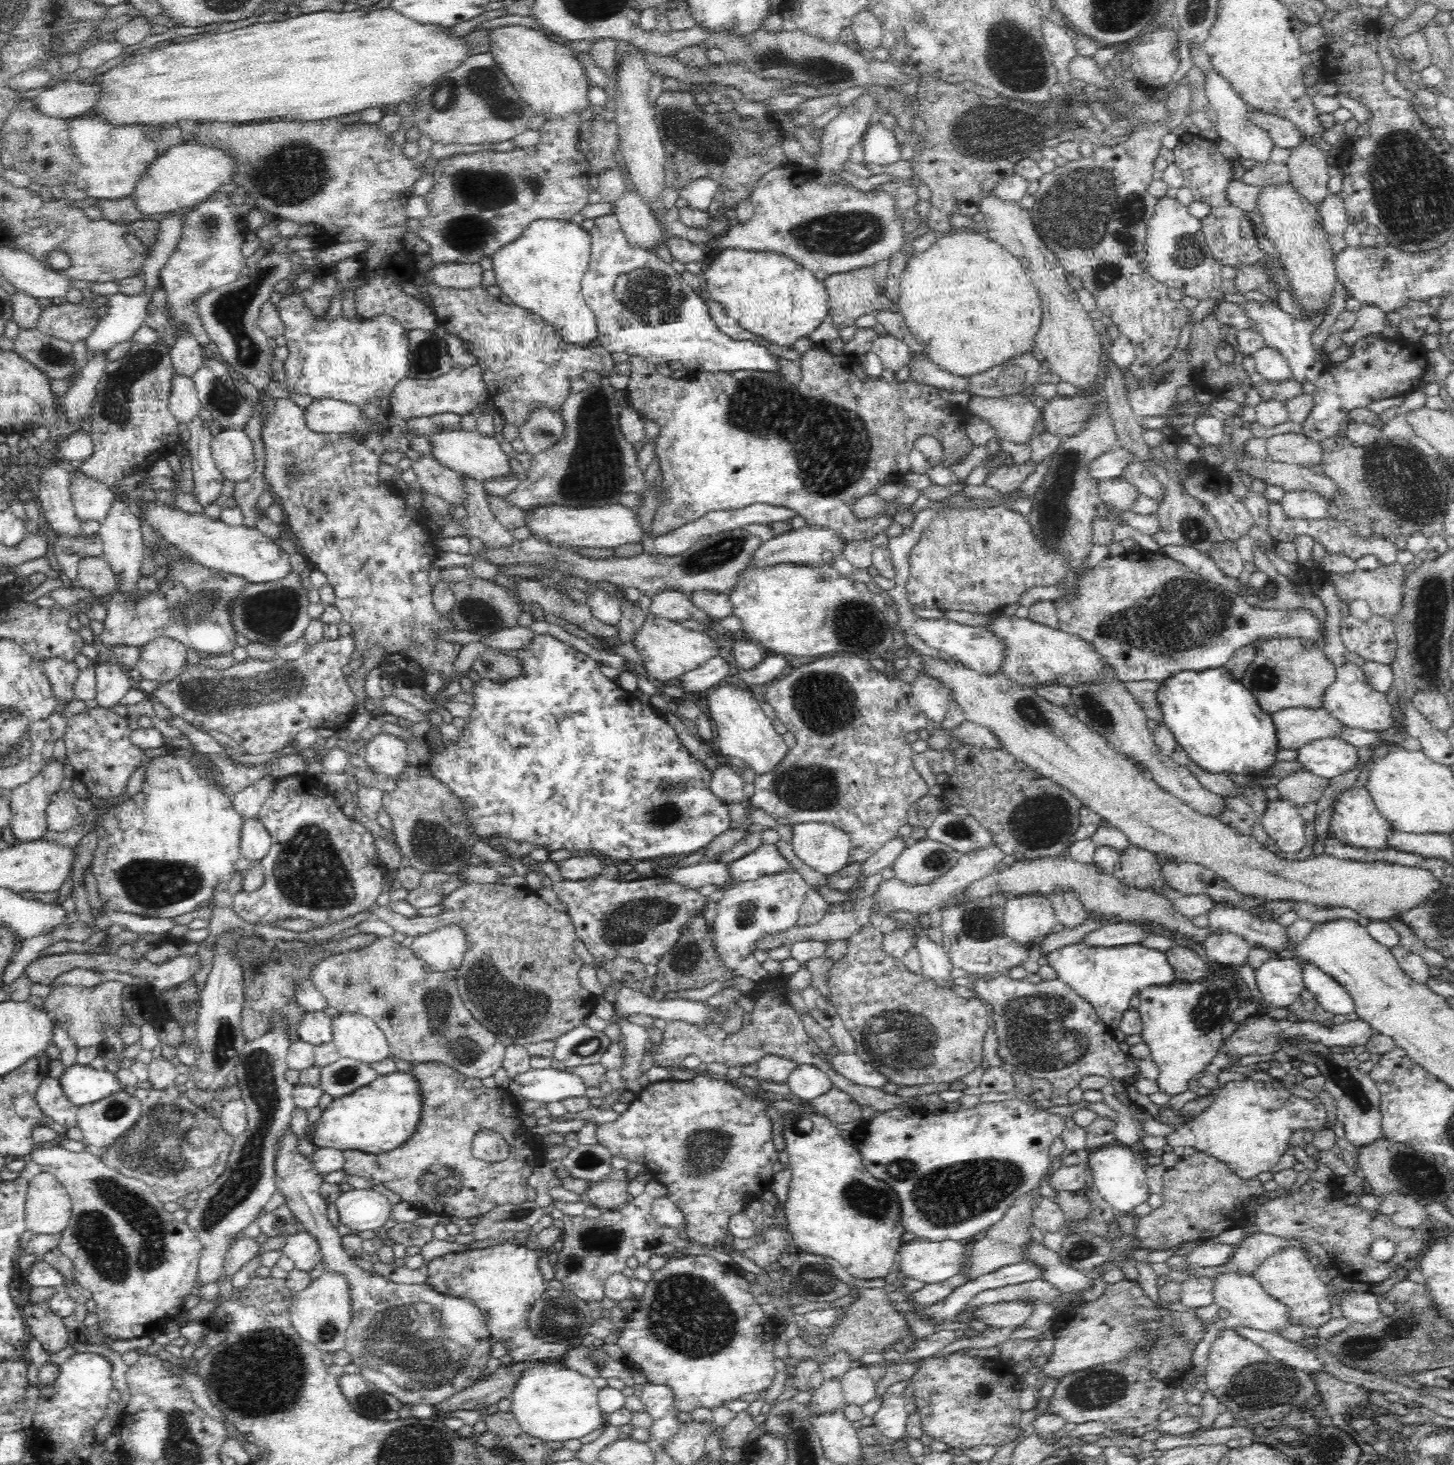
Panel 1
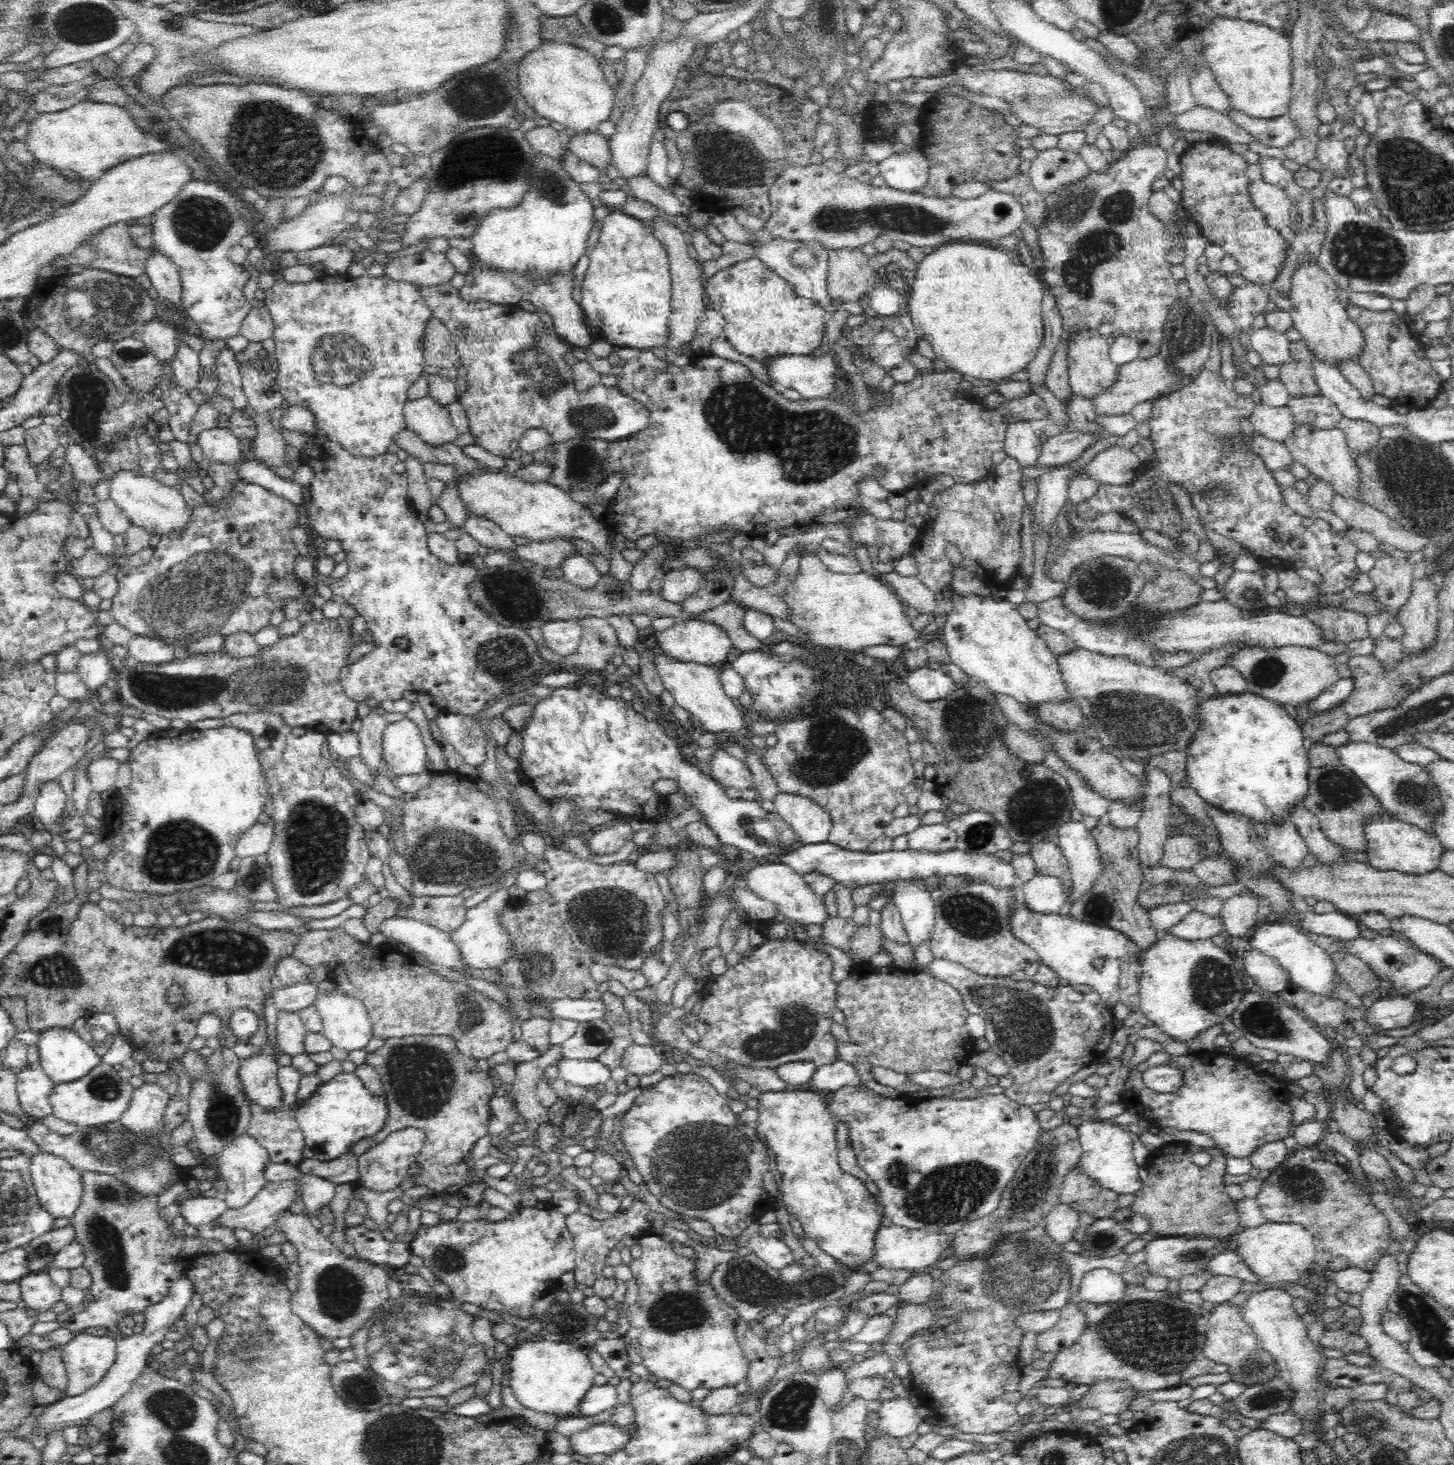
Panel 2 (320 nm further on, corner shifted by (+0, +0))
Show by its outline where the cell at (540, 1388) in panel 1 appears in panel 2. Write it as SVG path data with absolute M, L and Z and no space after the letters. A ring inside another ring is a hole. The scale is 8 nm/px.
M546 1337L538 1341L519 1342L510 1354L506 1365L509 1386L524 1408L559 1419L580 1415L580 1405L586 1392L595 1385L596 1374L585 1350L579 1345Z

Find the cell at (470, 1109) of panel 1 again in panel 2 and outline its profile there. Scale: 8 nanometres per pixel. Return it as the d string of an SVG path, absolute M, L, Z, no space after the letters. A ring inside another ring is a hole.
M418 1036L418 1037L404 1037L404 1038L390 1038L388 1040L384 1040L384 1044L378 1048L378 1050L368 1053L365 1058L365 1064L370 1064L374 1066L375 1070L378 1070L380 1077L382 1078L382 1085L385 1091L386 1099L389 1103L389 1116L386 1127L377 1135L372 1136L371 1138L363 1139L361 1142L354 1144L345 1154L338 1158L334 1158L334 1160L328 1162L322 1162L318 1160L306 1159L302 1160L300 1164L298 1164L297 1168L301 1170L304 1174L311 1174L312 1176L316 1176L318 1178L323 1178L328 1182L339 1185L339 1184L352 1184L354 1185L356 1181L360 1178L360 1167L358 1167L358 1158L362 1157L366 1154L367 1151L370 1151L372 1148L378 1146L382 1142L386 1141L386 1138L389 1138L392 1134L401 1132L402 1130L407 1130L408 1128L414 1128L422 1131L425 1135L425 1144L420 1152L420 1155L416 1159L416 1164L418 1164L418 1168L420 1168L420 1172L418 1172L418 1176L416 1176L416 1180L414 1180L414 1186L424 1186L424 1188L428 1188L431 1192L437 1192L442 1195L442 1192L446 1192L448 1188L466 1188L468 1184L478 1184L480 1187L490 1188L490 1184L488 1186L483 1186L484 1180L482 1180L482 1176L478 1174L478 1177L472 1176L472 1172L474 1172L474 1168L472 1167L472 1160L470 1160L470 1156L472 1156L472 1150L474 1150L474 1146L476 1146L476 1142L480 1140L480 1138L486 1137L492 1130L490 1128L490 1120L491 1120L491 1111L490 1104L491 1101L498 1096L498 1093L502 1088L499 1085L499 1078L496 1072L484 1072L478 1068L478 1062L476 1059L467 1057L462 1054L452 1041L448 1037L443 1036Z

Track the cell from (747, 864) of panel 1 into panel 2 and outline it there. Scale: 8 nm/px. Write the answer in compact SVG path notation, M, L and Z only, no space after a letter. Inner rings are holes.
M835 841L822 844L798 845L790 850L770 858L771 861L787 866L794 874L804 878L807 875L822 875L850 889L869 884L884 884L892 881L911 881L927 879L932 876L948 875L970 877L970 881L984 882L995 887L1021 885L1014 868L992 854L976 854L952 850L946 854L914 852L909 848L890 850L882 854L868 854L865 850L852 852L838 846Z

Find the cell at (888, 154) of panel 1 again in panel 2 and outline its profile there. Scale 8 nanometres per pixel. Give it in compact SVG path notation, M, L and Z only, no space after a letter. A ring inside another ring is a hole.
M915 148L912 152L892 154L877 166L886 185L896 190L920 193L926 184L930 168L924 155Z

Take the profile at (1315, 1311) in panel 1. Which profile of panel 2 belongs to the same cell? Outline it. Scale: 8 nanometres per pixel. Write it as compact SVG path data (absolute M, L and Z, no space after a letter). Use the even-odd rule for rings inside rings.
M1266 1222L1256 1229L1241 1230L1234 1238L1234 1251L1255 1274L1257 1282L1272 1289L1286 1286L1304 1286L1310 1278L1310 1270L1316 1265L1315 1242L1312 1234L1296 1224Z

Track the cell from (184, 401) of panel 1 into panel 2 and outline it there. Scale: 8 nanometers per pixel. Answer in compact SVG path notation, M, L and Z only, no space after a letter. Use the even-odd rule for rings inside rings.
M154 317L148 321L143 327L142 341L146 348L156 355L156 358L162 364L172 366L174 354L178 347L178 339L176 339L176 330L166 322L163 322L160 317Z

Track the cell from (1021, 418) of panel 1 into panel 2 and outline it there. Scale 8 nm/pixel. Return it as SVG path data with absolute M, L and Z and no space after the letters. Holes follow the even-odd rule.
M1016 421L1007 424L1004 450L1018 460L1021 468L1032 466L1041 451L1042 442L1038 431L1030 421Z

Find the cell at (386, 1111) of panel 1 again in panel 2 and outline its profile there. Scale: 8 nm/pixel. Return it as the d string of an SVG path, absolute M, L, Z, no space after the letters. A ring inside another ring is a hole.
M342 1072L295 1108L295 1120L305 1137L304 1158L328 1162L345 1154L354 1144L377 1136L385 1127L389 1103L385 1094L369 1092L354 1073Z

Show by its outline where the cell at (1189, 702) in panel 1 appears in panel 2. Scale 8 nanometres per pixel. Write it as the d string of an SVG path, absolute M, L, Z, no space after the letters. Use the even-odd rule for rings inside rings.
M1216 693L1203 699L1193 712L1198 728L1185 748L1188 784L1198 791L1204 802L1210 802L1226 811L1234 811L1256 823L1275 823L1287 820L1290 805L1301 802L1307 791L1307 741L1302 724L1296 722L1280 703L1259 694Z

